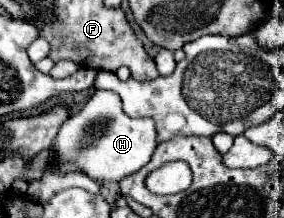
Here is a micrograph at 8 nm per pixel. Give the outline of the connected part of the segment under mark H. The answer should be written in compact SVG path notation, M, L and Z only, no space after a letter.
M97 90L81 112L63 122L53 144L55 150L53 170L59 172L79 170L89 178L117 182L123 176L129 176L143 168L151 160L155 148L157 148L155 120L127 116L121 110L121 100L115 92Z

